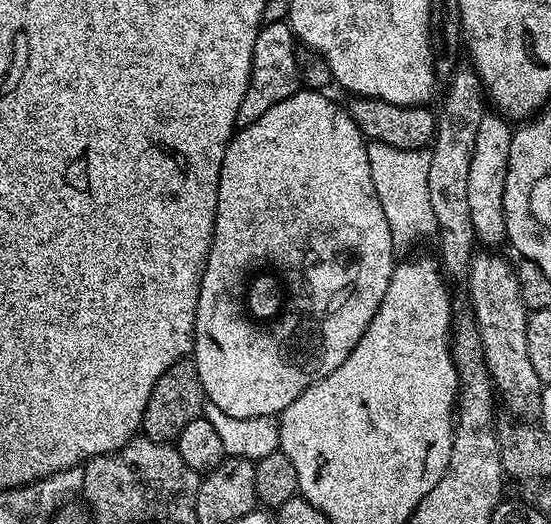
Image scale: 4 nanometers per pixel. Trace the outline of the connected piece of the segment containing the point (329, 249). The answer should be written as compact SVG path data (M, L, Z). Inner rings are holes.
M300 88L292 96L288 96L288 100L272 104L272 108L268 108L268 112L260 116L260 120L241 127L230 139L224 152L220 168L214 235L196 304L192 361L200 372L200 384L206 393L206 401L216 404L229 416L274 418L281 415L282 410L288 408L288 404L292 404L296 396L300 396L300 392L324 380L324 376L332 376L332 372L336 372L336 368L340 368L340 364L348 360L352 348L356 348L360 336L364 336L364 332L370 327L372 316L376 316L384 300L384 292L388 292L390 287L390 277L396 265L396 251L392 232L388 228L388 216L384 216L384 208L380 208L380 196L376 196L376 184L372 184L372 168L368 168L366 151L367 139L362 137L362 129L354 122L349 109L345 105L337 106L328 94L322 90ZM266 267L277 271L284 283L284 309L269 324L259 324L248 316L243 294L251 271Z

